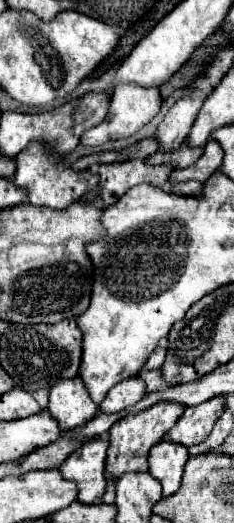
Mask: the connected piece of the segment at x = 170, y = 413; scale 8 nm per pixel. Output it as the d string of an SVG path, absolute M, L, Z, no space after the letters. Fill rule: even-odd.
M158 402L152 408L138 412L136 416L128 416L128 418L118 420L110 428L110 448L108 448L108 460L106 460L106 474L112 480L118 480L126 472L146 472L150 448L166 436L166 432L176 424L176 420L182 416L182 412L184 412L184 406Z

